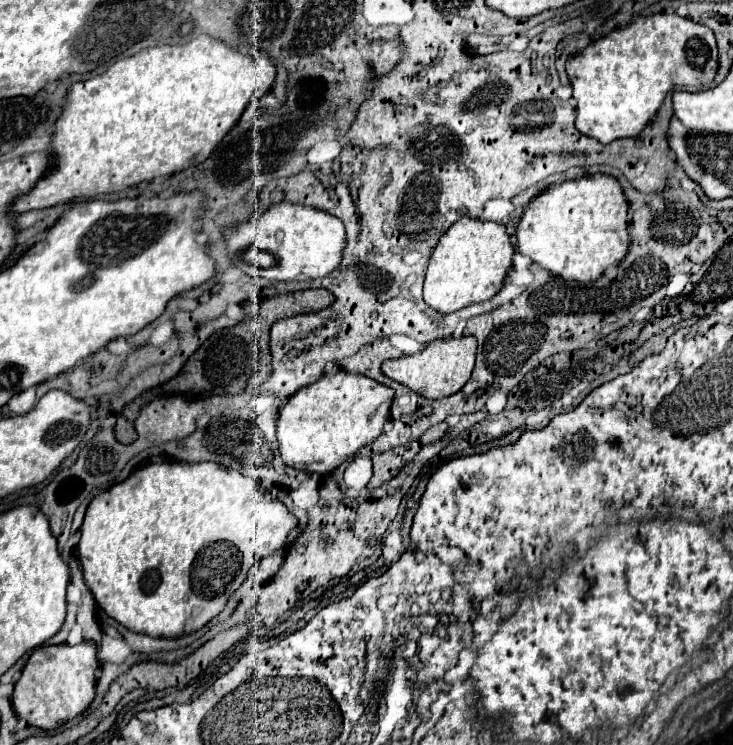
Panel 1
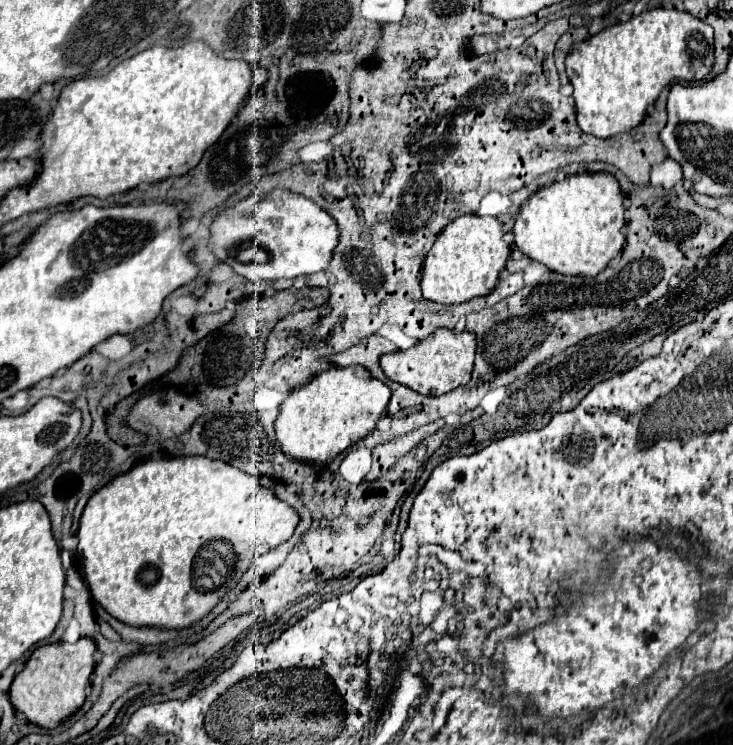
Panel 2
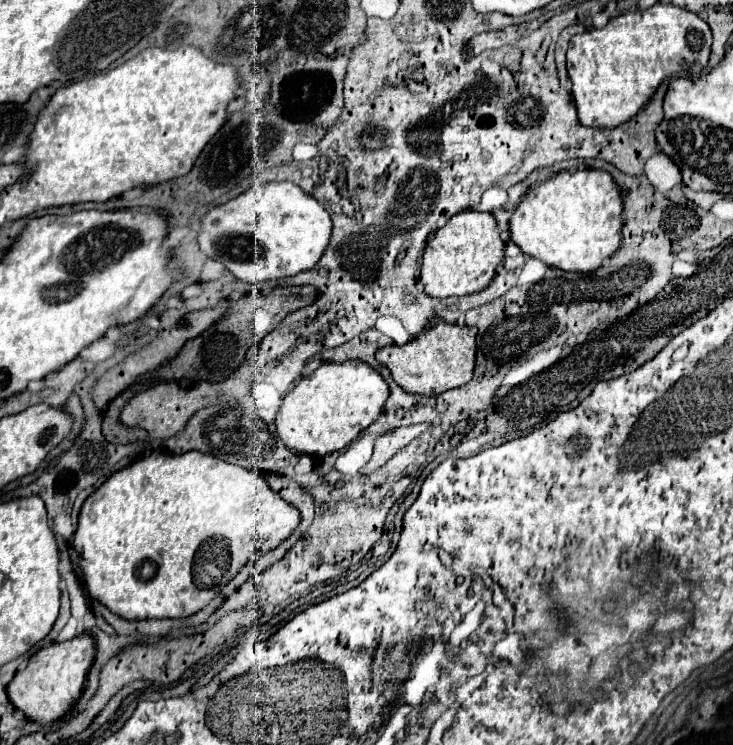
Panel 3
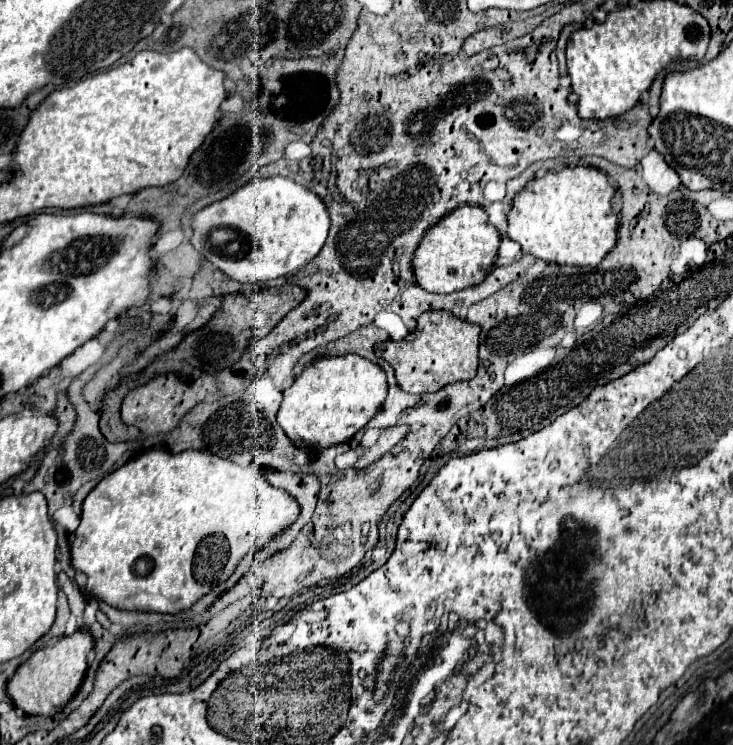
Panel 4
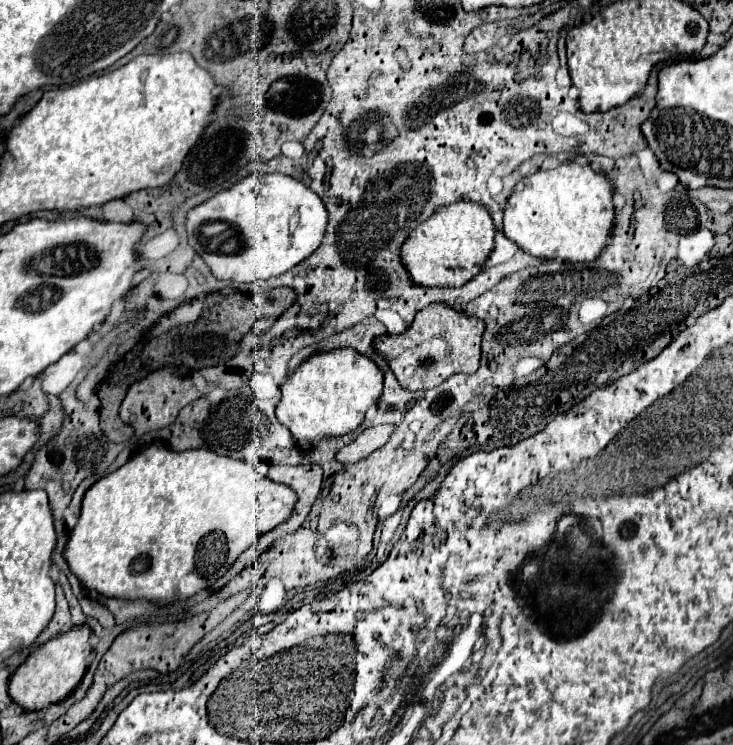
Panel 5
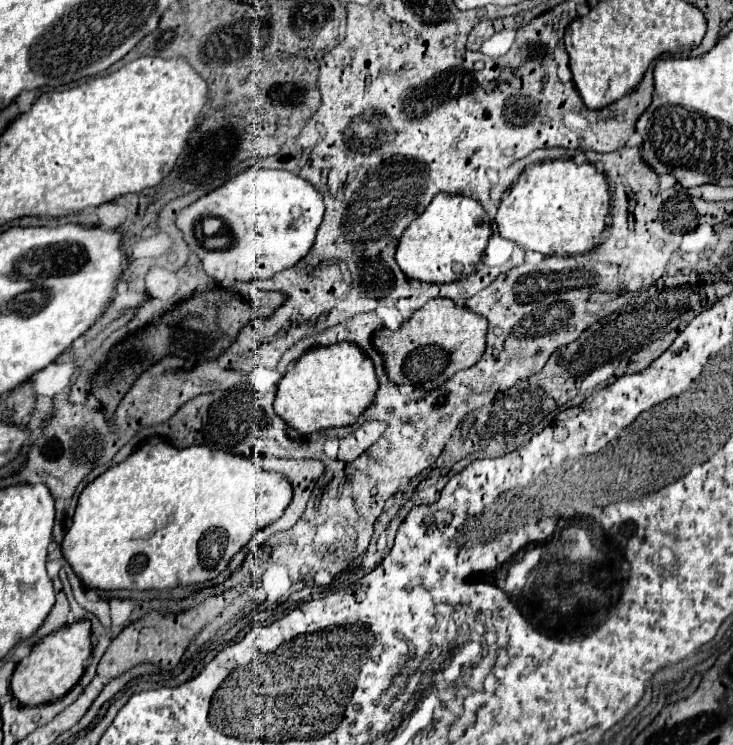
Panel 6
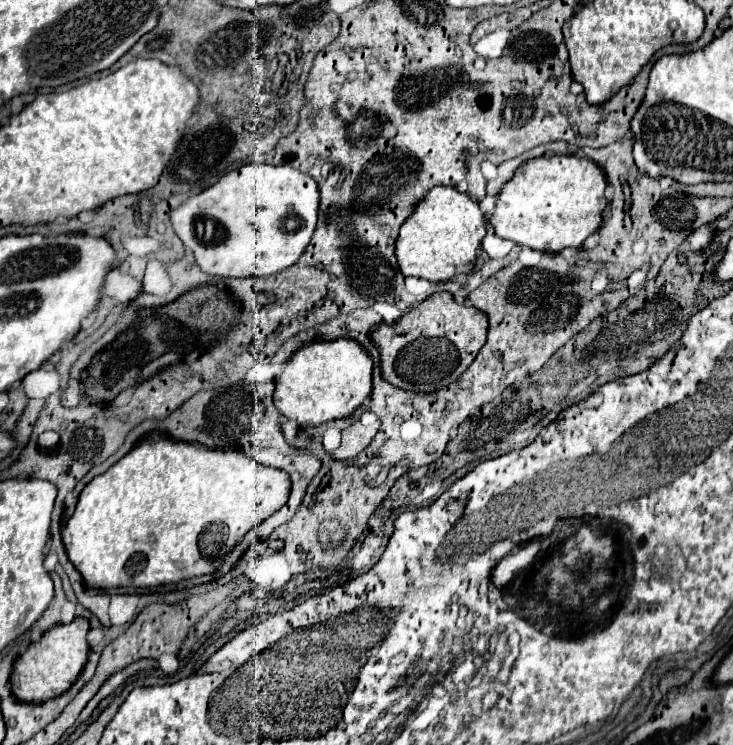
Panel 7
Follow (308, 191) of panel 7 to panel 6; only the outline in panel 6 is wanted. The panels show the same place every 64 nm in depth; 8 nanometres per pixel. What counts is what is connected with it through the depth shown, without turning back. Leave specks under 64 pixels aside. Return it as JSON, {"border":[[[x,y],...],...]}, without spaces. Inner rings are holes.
{"border":[[[252,166],[232,176],[228,182],[208,192],[206,196],[198,198],[184,210],[180,210],[176,214],[176,226],[184,234],[186,244],[200,258],[204,272],[210,278],[218,282],[234,282],[234,280],[248,282],[256,278],[272,278],[276,272],[292,268],[300,258],[304,258],[314,244],[316,230],[322,222],[322,216],[324,216],[322,196],[308,180],[288,170],[266,170],[260,166]],[[204,218],[218,218],[224,228],[218,230],[214,236],[204,236],[200,226]]]}

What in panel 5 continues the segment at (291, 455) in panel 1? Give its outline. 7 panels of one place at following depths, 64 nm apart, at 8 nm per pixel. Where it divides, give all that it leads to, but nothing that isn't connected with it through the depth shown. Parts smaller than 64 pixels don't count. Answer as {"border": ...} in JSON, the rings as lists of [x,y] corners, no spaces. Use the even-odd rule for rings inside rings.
{"border":[[[336,348],[304,360],[280,386],[282,398],[276,406],[276,418],[292,432],[296,442],[312,446],[316,438],[344,436],[364,422],[368,408],[376,406],[382,394],[380,368],[354,348]]]}

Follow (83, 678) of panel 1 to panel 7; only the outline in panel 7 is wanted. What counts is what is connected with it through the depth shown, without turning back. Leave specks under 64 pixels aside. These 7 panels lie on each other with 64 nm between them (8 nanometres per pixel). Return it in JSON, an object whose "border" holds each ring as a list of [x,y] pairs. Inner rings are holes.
{"border":[[[76,618],[70,624],[58,624],[42,634],[40,640],[32,642],[24,654],[20,654],[14,662],[12,674],[10,674],[10,686],[18,700],[22,702],[46,702],[50,698],[56,698],[64,694],[72,682],[78,678],[86,664],[88,656],[88,620]]]}

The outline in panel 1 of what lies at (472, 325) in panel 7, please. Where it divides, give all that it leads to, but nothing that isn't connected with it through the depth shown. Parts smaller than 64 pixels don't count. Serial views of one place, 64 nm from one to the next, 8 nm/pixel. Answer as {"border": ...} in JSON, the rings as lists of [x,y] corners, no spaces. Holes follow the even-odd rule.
{"border":[[[474,336],[444,338],[444,340],[434,340],[432,344],[428,344],[424,350],[420,350],[416,354],[386,360],[382,372],[388,378],[408,386],[416,394],[430,398],[430,400],[438,400],[438,398],[456,394],[470,380],[470,374],[474,368],[474,358],[476,358],[476,338]]]}

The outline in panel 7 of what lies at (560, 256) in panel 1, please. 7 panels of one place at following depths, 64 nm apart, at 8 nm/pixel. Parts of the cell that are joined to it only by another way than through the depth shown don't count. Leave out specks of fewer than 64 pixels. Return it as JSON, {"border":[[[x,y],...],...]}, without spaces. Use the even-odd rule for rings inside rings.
{"border":[[[574,154],[532,158],[502,186],[490,224],[500,238],[508,238],[518,246],[552,254],[564,248],[580,248],[602,224],[602,210],[606,206],[604,190],[606,176],[588,158]]]}

